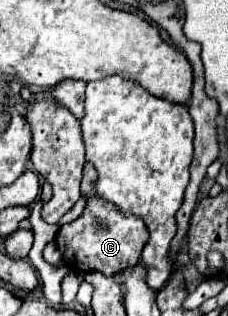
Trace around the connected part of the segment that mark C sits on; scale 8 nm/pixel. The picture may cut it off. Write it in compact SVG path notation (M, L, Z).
M85 164L81 194L87 196L87 208L77 220L59 228L55 244L57 244L59 252L63 254L65 266L71 272L97 270L105 276L113 276L113 274L119 274L121 270L137 264L137 260L143 252L143 246L149 240L149 232L147 232L145 222L141 222L141 218L131 216L131 214L123 214L111 202L98 198L93 188L96 180L95 166Z

